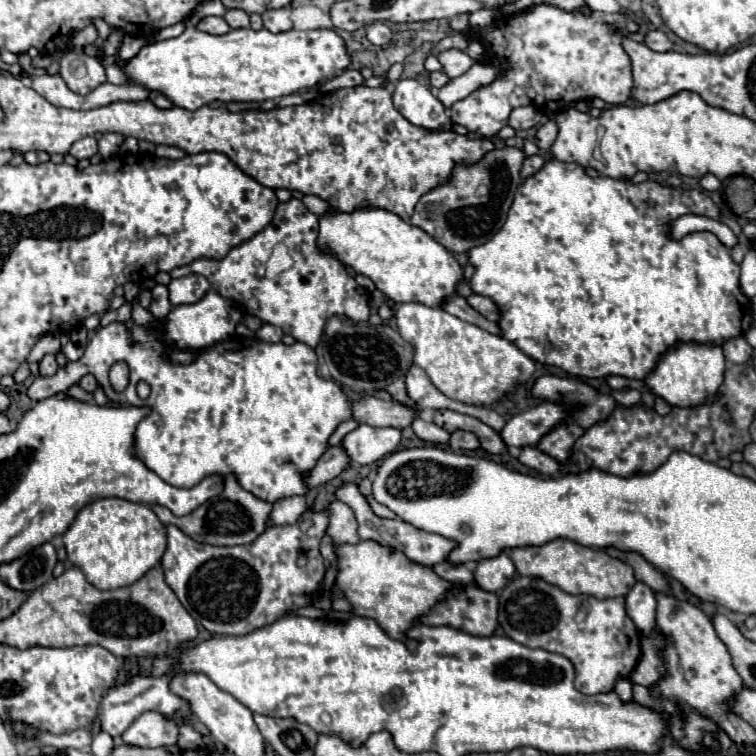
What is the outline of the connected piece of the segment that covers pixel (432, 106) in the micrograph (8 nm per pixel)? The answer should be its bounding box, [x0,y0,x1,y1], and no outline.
[393,78,451,130]

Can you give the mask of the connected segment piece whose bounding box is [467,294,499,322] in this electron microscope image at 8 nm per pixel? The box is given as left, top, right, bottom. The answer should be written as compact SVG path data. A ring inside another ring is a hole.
M471 294L467 298L469 306L475 308L479 314L483 314L487 320L497 322L499 320L499 308L495 308L495 304L491 300L487 300L487 296L479 296L479 294Z

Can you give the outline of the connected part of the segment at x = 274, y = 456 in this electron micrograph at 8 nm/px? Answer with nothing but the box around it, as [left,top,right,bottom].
[29,322,347,502]

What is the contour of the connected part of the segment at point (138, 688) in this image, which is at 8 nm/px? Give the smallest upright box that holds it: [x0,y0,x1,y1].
[99,672,187,736]

